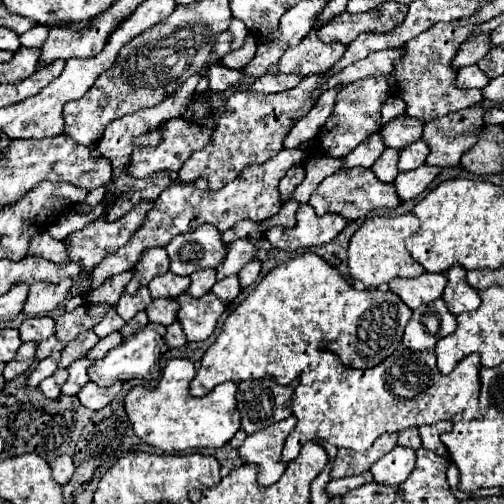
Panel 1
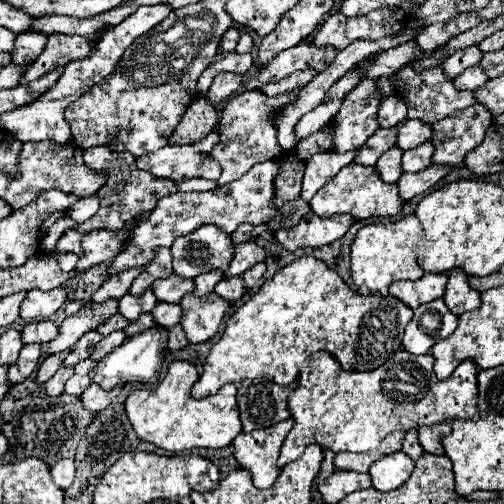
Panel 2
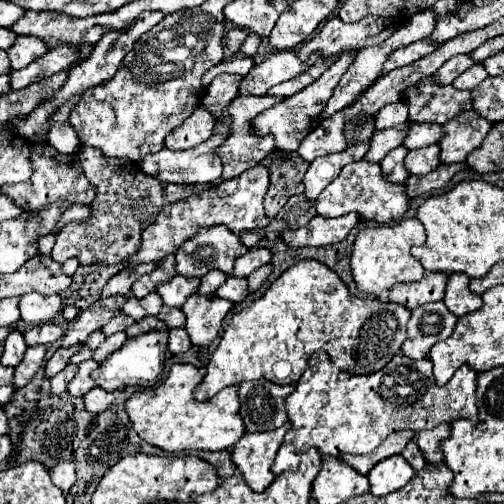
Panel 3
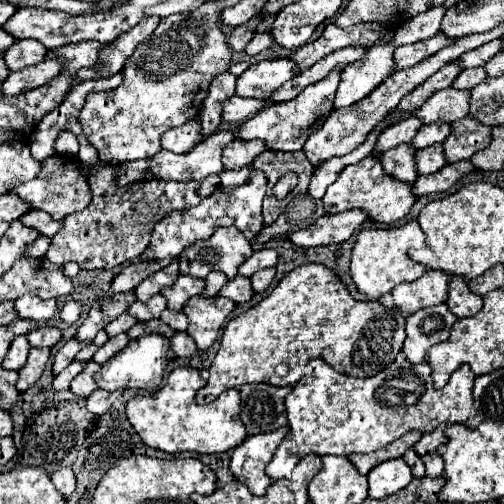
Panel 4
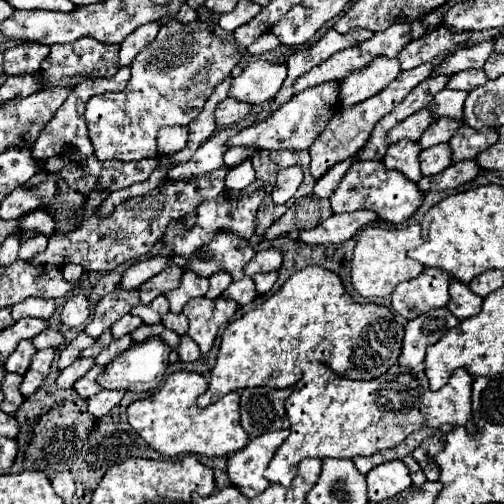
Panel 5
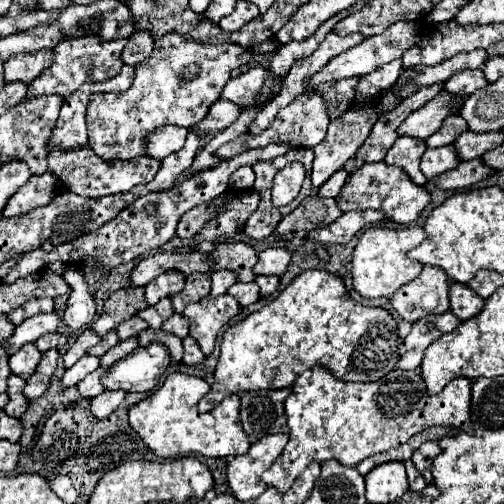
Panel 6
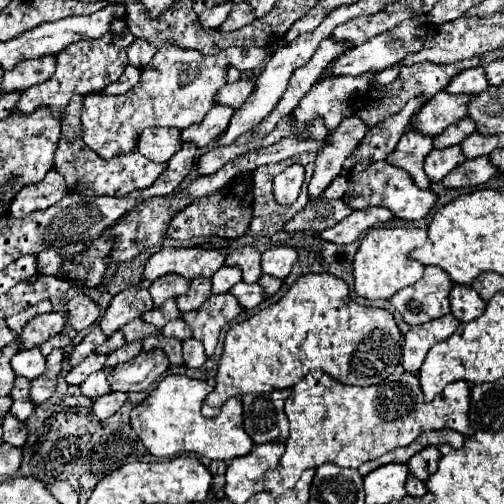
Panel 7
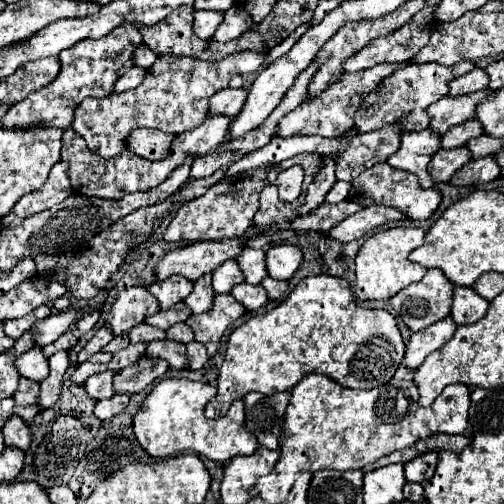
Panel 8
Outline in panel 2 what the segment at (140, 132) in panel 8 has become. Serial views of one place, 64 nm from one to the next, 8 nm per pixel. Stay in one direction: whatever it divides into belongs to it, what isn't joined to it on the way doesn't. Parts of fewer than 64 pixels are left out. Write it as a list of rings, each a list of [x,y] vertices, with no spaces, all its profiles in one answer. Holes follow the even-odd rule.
[[[196,96],[196,100],[192,100],[192,104],[188,106],[188,112],[184,114],[184,120],[180,120],[176,132],[170,136],[170,140],[176,144],[196,142],[202,136],[206,136],[216,126],[216,122],[216,108],[212,108],[212,104],[204,100],[204,96]]]

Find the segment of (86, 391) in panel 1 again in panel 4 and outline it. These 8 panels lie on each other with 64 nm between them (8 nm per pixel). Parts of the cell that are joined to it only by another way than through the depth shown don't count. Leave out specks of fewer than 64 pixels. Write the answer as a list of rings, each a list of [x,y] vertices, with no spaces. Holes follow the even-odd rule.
[[[96,390],[96,392],[92,392],[88,398],[86,398],[86,402],[88,402],[88,412],[92,412],[94,416],[100,416],[100,414],[104,414],[118,398],[122,396],[122,390],[116,390],[116,392],[106,392],[106,390]]]

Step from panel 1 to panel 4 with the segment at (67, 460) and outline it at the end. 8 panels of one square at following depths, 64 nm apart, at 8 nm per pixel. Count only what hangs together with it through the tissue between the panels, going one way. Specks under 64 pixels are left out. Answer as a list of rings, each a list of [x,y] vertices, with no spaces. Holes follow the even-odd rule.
[[[70,466],[58,468],[58,470],[52,474],[52,482],[54,482],[56,490],[58,490],[64,498],[68,498],[68,496],[74,492],[74,488],[76,488],[76,476],[74,476],[74,472],[72,472]]]

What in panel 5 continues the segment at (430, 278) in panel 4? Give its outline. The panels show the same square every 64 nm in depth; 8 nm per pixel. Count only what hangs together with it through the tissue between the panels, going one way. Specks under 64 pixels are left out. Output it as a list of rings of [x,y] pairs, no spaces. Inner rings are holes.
[[[424,268],[424,272],[404,284],[398,284],[392,292],[392,310],[406,320],[416,318],[432,308],[446,306],[450,276],[440,268]]]

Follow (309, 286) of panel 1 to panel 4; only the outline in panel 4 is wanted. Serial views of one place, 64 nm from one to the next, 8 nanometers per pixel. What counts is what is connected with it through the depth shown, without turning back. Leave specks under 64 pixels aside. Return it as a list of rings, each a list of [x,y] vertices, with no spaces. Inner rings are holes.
[[[314,262],[302,264],[288,272],[270,296],[226,324],[220,348],[208,368],[210,378],[196,394],[196,402],[208,404],[224,390],[252,382],[296,388],[310,358],[322,358],[348,376],[374,376],[402,350],[404,326],[406,316],[398,308],[358,302],[330,268]]]

